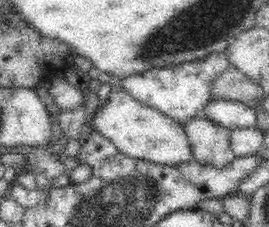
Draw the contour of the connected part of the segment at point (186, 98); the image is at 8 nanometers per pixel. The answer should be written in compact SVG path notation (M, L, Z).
M214 53L202 61L182 63L176 67L164 67L164 69L148 70L142 75L132 75L119 80L118 86L140 105L157 109L183 123L198 112L203 113L204 107L210 102L207 90L209 79L218 75L226 66L228 65L225 55Z

